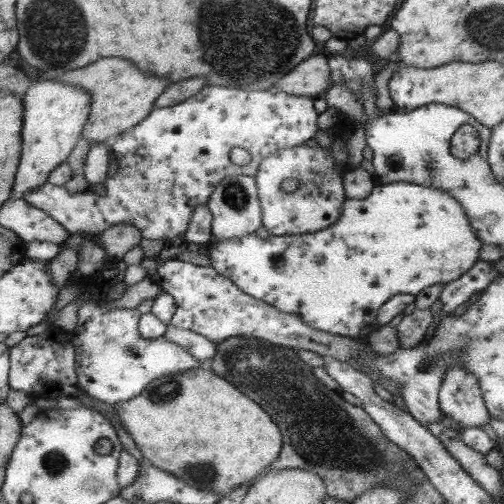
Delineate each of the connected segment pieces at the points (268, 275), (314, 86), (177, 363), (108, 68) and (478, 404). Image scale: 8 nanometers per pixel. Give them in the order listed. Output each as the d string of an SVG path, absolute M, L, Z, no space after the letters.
M388 183L375 184L371 193L363 199L346 199L342 205L342 212L339 219L329 227L323 228L321 231L306 234L293 235L268 235L266 240L258 237L254 232L242 236L242 239L229 240L213 240L209 252L210 267L214 268L218 274L228 278L242 292L257 298L280 310L281 312L299 316L304 324L311 326L319 331L324 331L333 335L350 337L353 339L367 337L372 331L378 328L376 315L378 309L384 305L384 302L390 300L392 296L397 294L411 294L416 297L418 293L440 283L450 283L464 275L474 264L479 260L479 251L482 244L475 235L473 228L470 226L470 221L466 216L466 211L462 205L448 191L443 191L441 188L432 188L412 183Z
M310 55L282 76L276 85L280 90L296 96L322 96L332 86L327 58Z
M83 300L84 304L77 311L78 322L71 332L71 341L76 351L75 374L77 382L88 396L111 405L124 403L126 400L136 398L146 388L146 385L150 385L160 377L170 377L185 370L203 366L202 362L195 359L178 344L166 340L164 336L155 339L142 338L138 328L141 313L137 308L118 309L118 307L110 307L109 300Z
M102 58L86 68L77 68L55 76L53 80L85 88L91 94L91 109L83 126L83 136L92 144L108 142L131 131L135 124L142 122L155 108L154 101L169 85L168 80L142 74L132 62L122 58Z
M454 365L452 369L448 369L447 371L439 391L439 407L444 417L447 416L448 418L452 418L452 420L456 420L456 422L460 422L456 429L451 429L460 434L467 428L488 424L491 416L476 378L468 374L468 372L464 372L465 370L460 365Z

